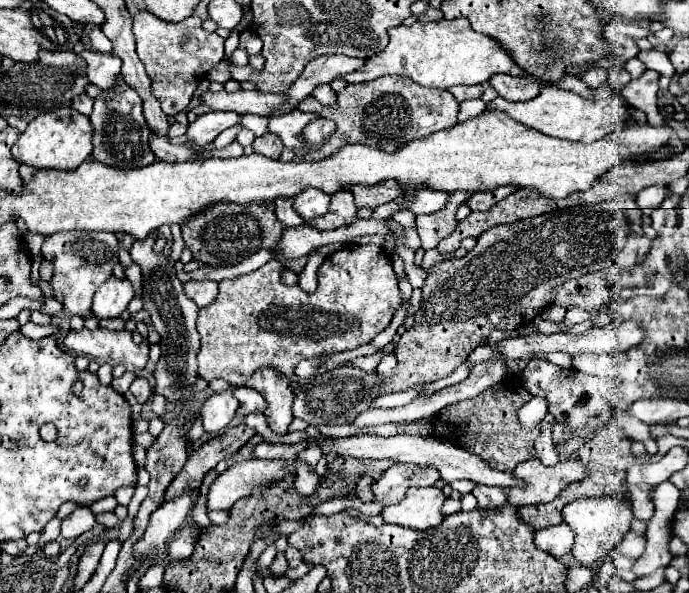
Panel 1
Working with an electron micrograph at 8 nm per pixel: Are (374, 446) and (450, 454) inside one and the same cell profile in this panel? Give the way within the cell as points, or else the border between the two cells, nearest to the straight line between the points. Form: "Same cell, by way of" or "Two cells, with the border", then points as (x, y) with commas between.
Same cell, by way of (412, 449)

